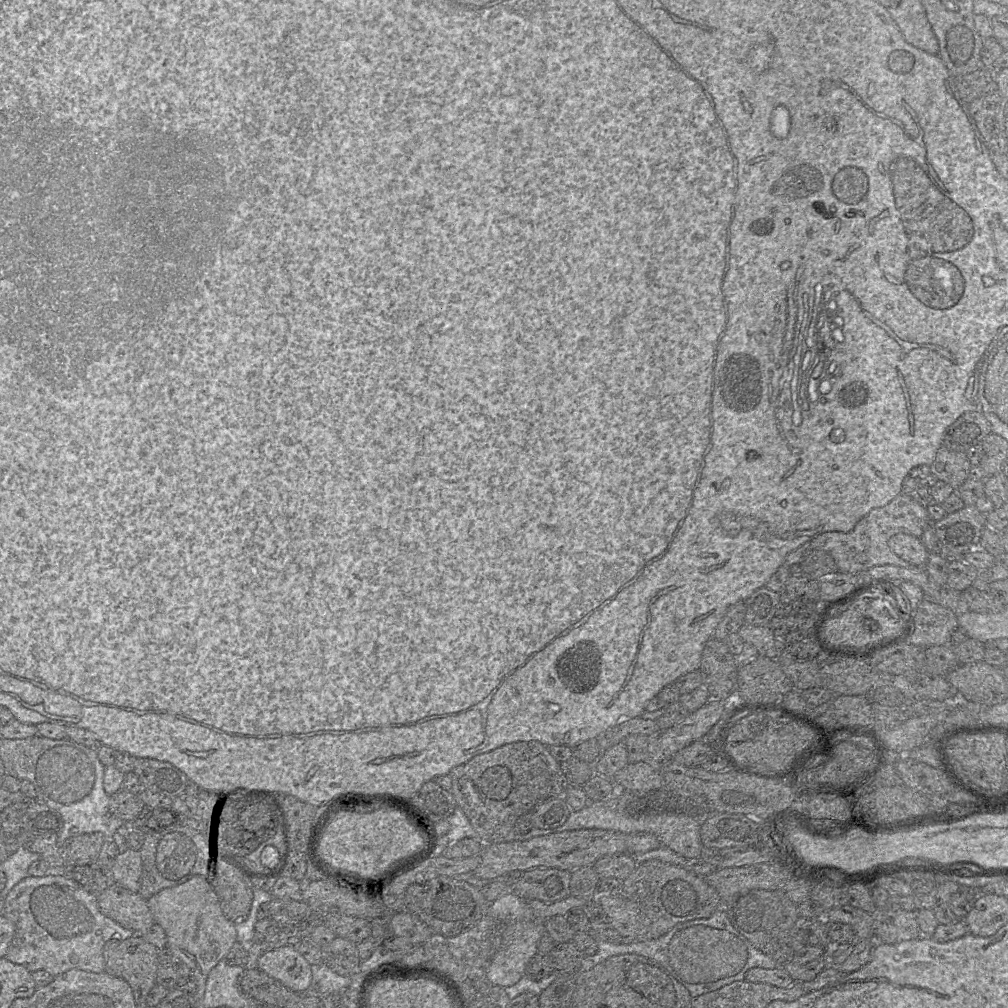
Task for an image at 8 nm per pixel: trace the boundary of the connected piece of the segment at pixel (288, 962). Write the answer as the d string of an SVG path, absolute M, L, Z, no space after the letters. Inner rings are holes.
M293 945L262 953L257 968L292 991L310 990L311 965Z

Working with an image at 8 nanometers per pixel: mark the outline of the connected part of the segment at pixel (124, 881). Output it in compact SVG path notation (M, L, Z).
M128 848L119 852L111 866L115 884L139 892L141 885L142 859L139 851Z

